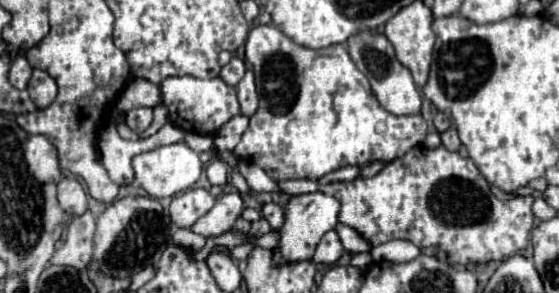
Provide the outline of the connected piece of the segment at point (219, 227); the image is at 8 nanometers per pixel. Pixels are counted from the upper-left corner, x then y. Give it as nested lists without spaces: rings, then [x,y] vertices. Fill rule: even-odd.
[[[231,192],[231,194],[221,194],[217,198],[217,204],[203,214],[193,226],[191,230],[195,234],[201,234],[205,238],[209,236],[219,236],[225,234],[233,228],[235,220],[241,216],[243,210],[243,200],[239,192]]]

